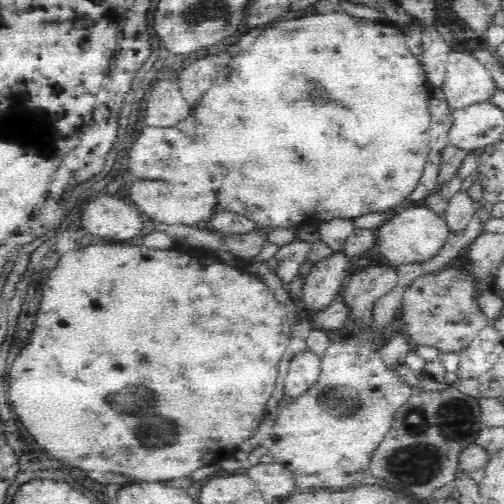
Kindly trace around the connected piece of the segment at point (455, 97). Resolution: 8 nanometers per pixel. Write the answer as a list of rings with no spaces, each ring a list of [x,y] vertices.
[[[451,50],[441,89],[453,111],[490,100],[496,85],[490,71],[472,54]]]

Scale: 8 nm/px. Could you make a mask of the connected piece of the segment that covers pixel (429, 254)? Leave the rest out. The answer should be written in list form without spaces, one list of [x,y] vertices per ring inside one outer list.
[[[412,204],[398,210],[374,230],[375,244],[378,245],[380,254],[392,265],[423,263],[431,260],[451,234],[443,217],[425,204]]]

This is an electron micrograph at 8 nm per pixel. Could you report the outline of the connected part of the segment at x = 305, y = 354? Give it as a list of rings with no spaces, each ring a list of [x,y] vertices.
[[[306,350],[295,354],[284,378],[284,394],[293,399],[304,394],[318,380],[319,372],[320,358],[316,353]]]

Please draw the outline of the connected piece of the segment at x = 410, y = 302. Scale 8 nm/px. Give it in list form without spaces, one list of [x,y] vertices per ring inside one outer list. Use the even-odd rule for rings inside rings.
[[[445,265],[432,274],[422,274],[416,276],[412,281],[412,286],[407,286],[402,292],[402,300],[400,301],[400,328],[404,334],[408,334],[410,342],[414,344],[426,345],[437,348],[440,352],[457,352],[468,346],[469,341],[488,325],[489,318],[482,312],[479,302],[474,298],[478,296],[478,282],[472,278],[472,274],[468,274],[462,266]]]

